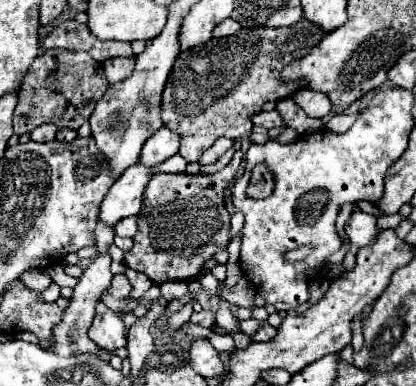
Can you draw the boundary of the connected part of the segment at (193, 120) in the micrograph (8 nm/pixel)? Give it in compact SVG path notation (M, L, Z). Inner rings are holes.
M297 22L287 28L241 28L239 34L227 36L227 38L211 38L207 44L191 48L187 52L181 52L173 64L173 70L169 74L169 80L163 90L161 98L161 120L163 124L177 132L181 138L179 154L187 162L197 162L195 158L201 156L217 138L243 138L251 134L251 116L261 112L261 106L269 100L277 102L281 98L293 96L299 88L305 88L303 82L281 82L279 74L283 66L287 66L293 60L303 58L319 40L323 38L323 30L319 30L311 22Z

